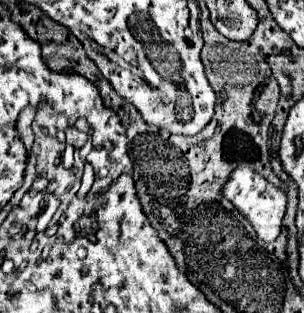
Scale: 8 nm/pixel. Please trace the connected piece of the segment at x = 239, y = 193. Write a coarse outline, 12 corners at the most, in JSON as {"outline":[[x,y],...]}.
{"outline":[[247,164],[223,194],[261,240],[279,236],[287,196]]}

